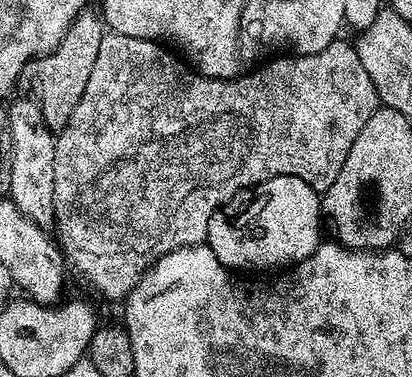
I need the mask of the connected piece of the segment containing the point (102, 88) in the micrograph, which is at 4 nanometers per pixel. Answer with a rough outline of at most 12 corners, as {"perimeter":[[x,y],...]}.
{"perimeter":[[108,31],[55,136],[62,255],[122,301],[274,176],[333,186],[354,43],[233,80]]}

